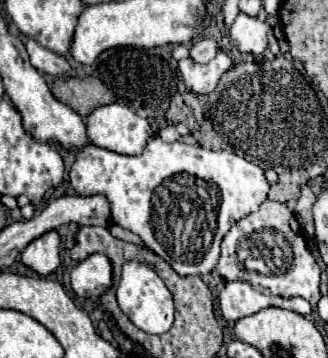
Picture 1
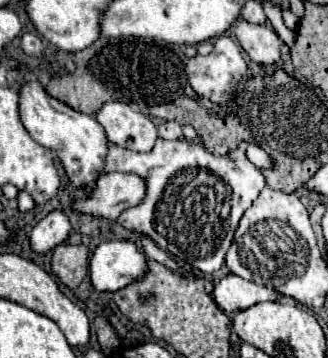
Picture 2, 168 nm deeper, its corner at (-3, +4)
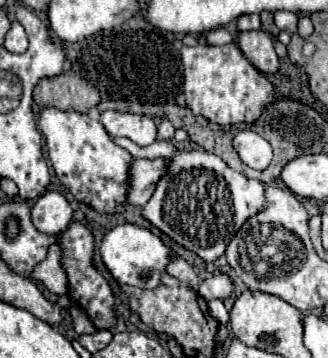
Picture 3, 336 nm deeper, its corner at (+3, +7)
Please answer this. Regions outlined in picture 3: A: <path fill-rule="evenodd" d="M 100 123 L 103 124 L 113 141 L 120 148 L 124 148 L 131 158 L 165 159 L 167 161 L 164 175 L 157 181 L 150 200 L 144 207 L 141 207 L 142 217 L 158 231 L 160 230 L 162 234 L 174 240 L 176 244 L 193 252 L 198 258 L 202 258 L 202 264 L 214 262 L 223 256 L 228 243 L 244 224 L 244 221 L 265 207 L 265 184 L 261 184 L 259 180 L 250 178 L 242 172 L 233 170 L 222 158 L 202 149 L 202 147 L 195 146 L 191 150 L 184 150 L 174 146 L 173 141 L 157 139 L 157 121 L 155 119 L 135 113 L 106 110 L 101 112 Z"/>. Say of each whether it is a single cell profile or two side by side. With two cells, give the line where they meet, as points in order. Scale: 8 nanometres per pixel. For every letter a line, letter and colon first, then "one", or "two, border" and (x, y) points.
A: two, border (113, 139), (116, 136), (128, 137), (139, 145), (148, 145), (157, 139)

